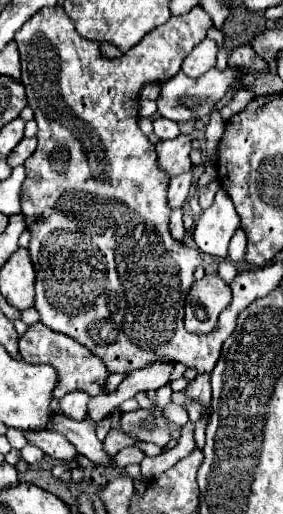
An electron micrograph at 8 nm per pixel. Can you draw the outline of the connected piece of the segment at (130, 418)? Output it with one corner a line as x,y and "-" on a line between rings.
161,386
157,390
157,402
151,410
135,410
121,416
121,426
135,440
155,442
159,446
167,446
171,440
167,432
167,420
163,418
163,408
171,402
171,388

